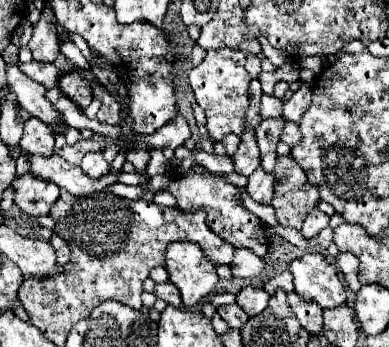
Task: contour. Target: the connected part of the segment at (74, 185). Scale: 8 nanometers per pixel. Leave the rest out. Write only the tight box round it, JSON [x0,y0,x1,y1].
[27,155,117,195]

